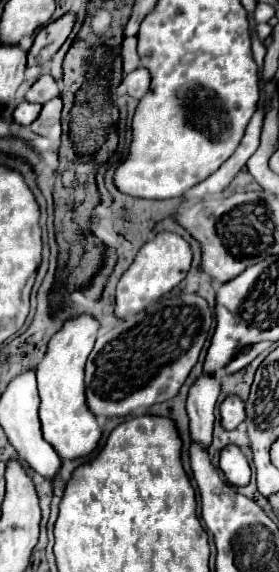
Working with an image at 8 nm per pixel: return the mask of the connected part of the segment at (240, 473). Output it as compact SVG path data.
M228 445L220 453L220 469L226 475L228 483L244 487L250 481L250 465L236 445Z

